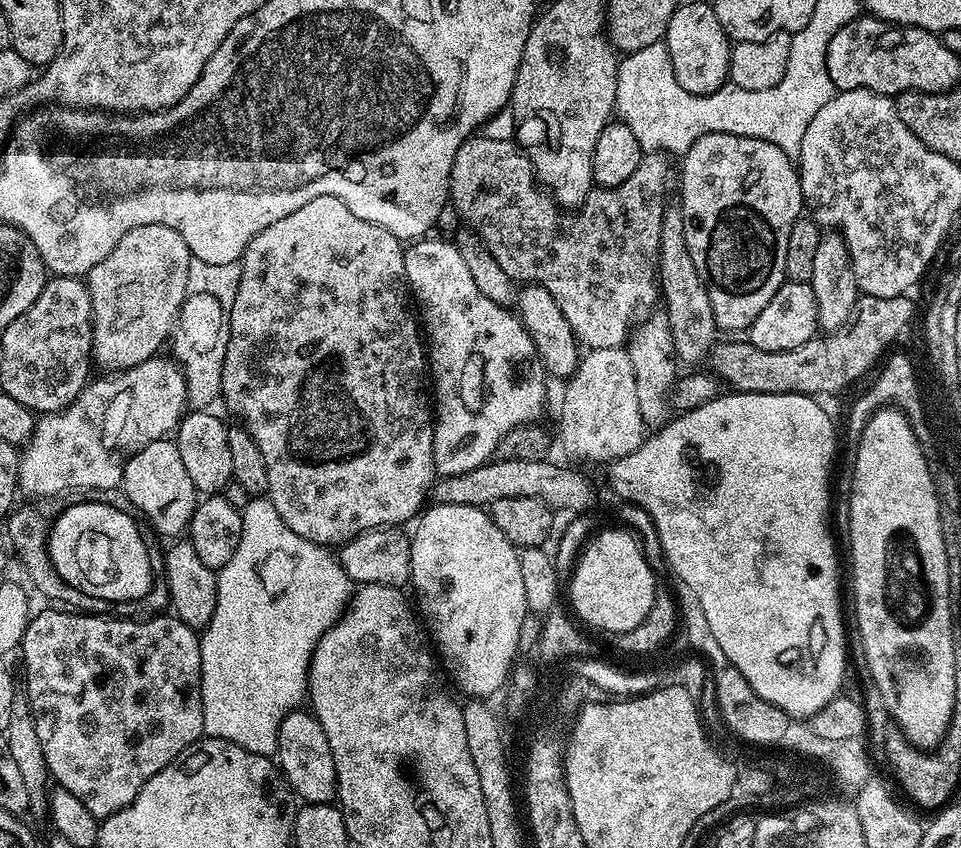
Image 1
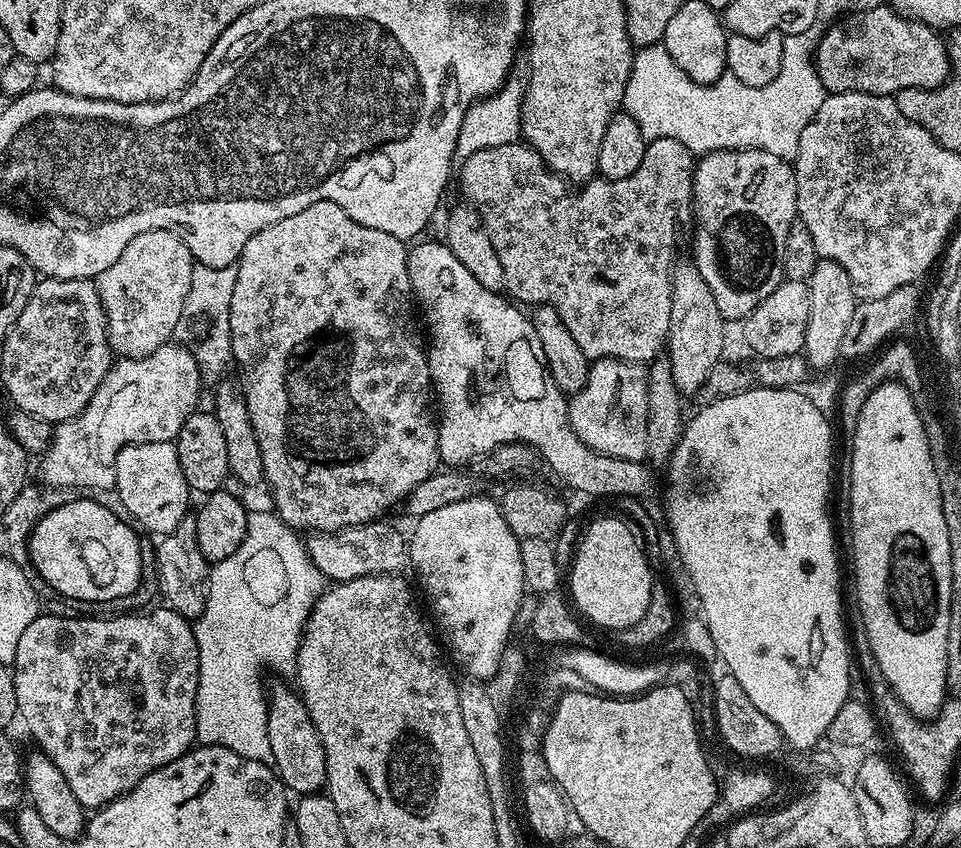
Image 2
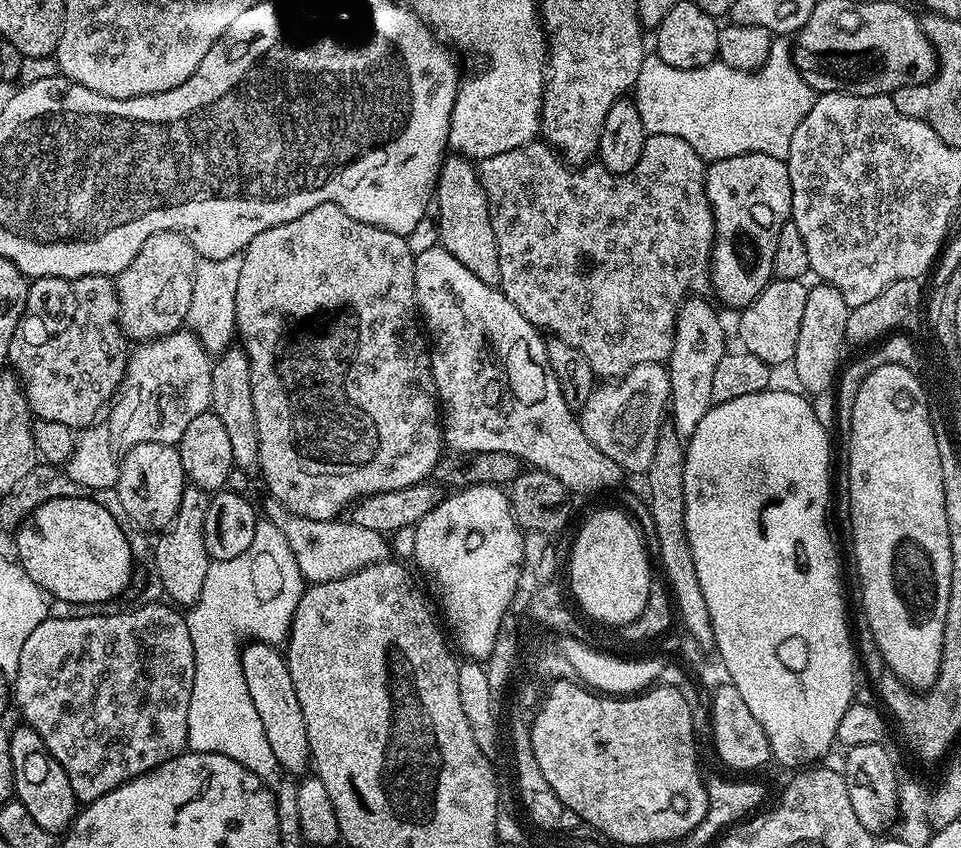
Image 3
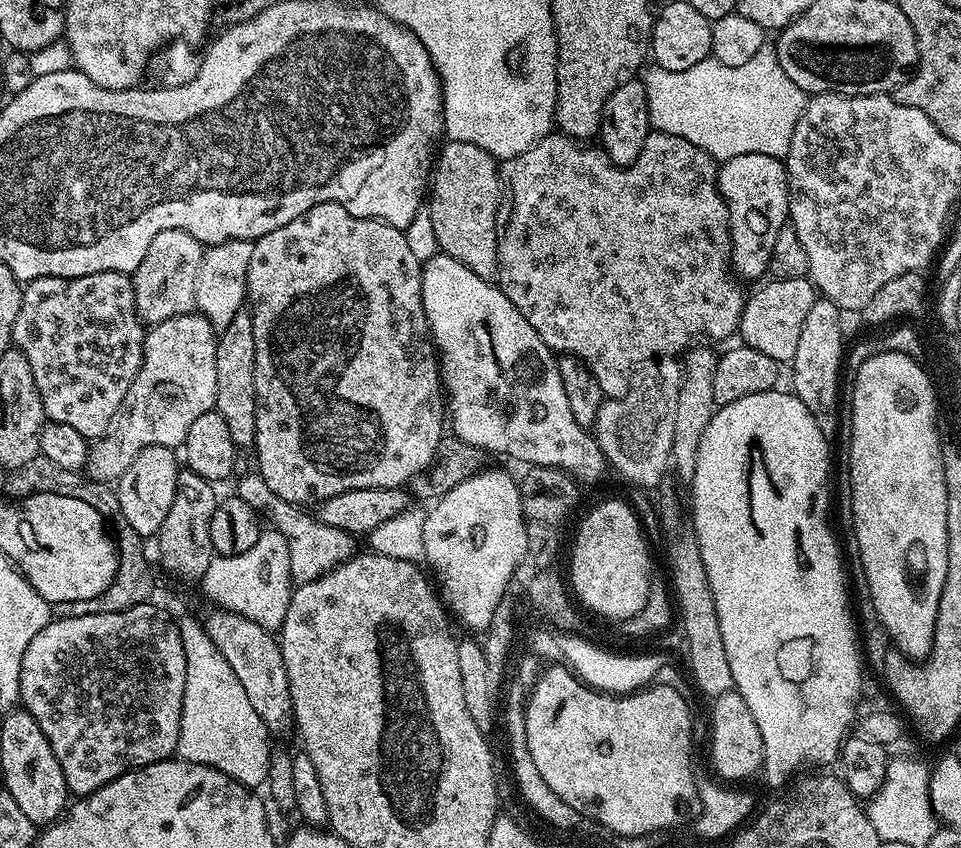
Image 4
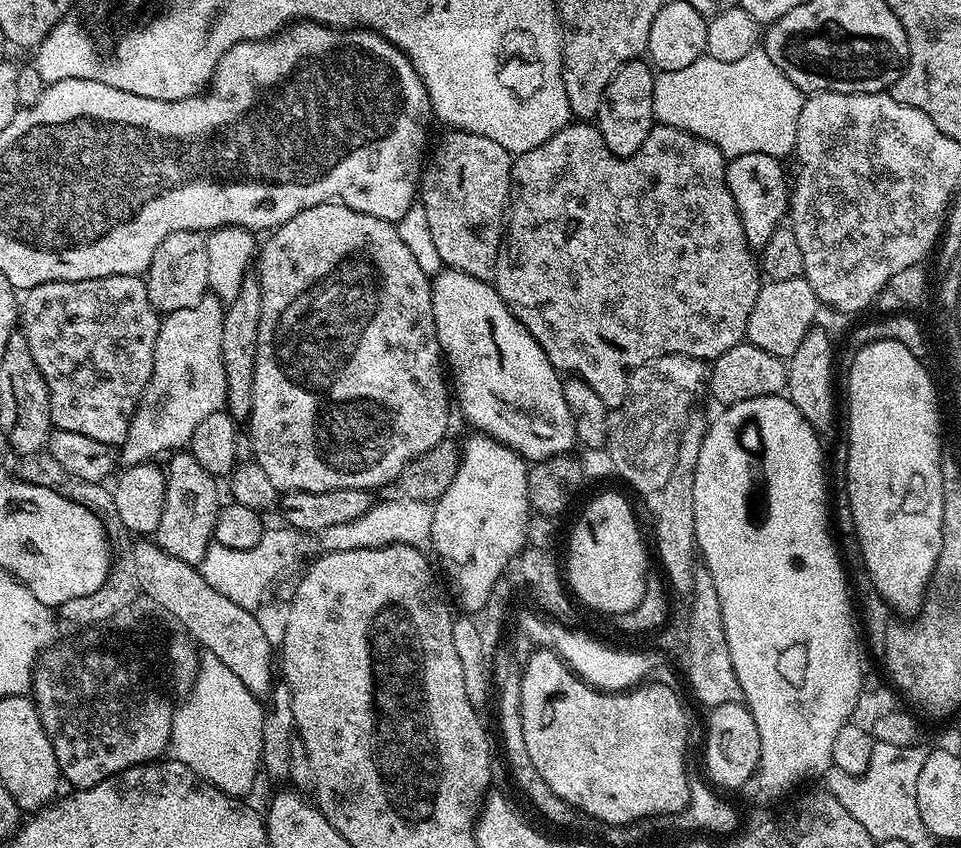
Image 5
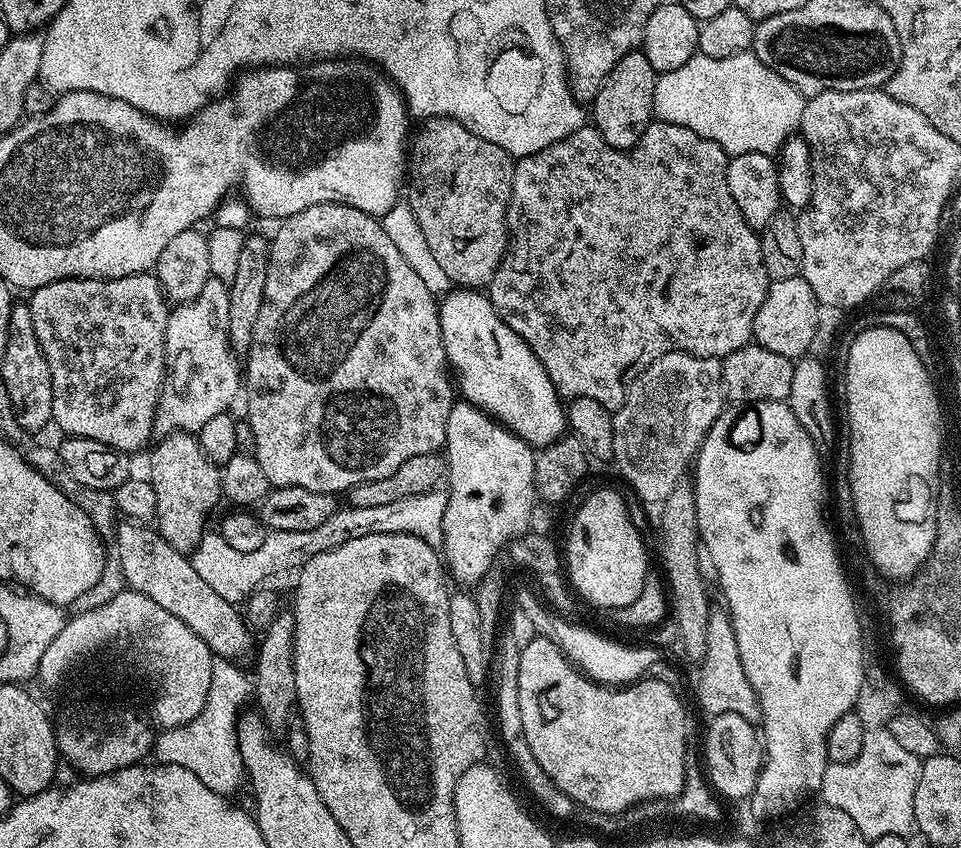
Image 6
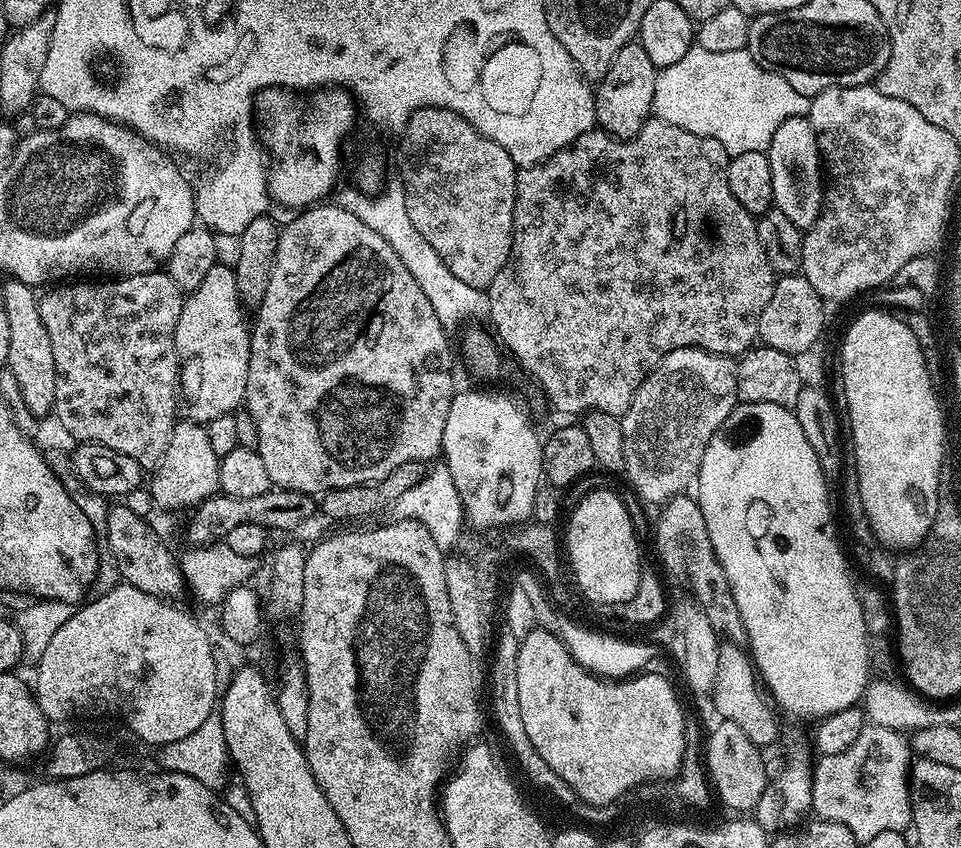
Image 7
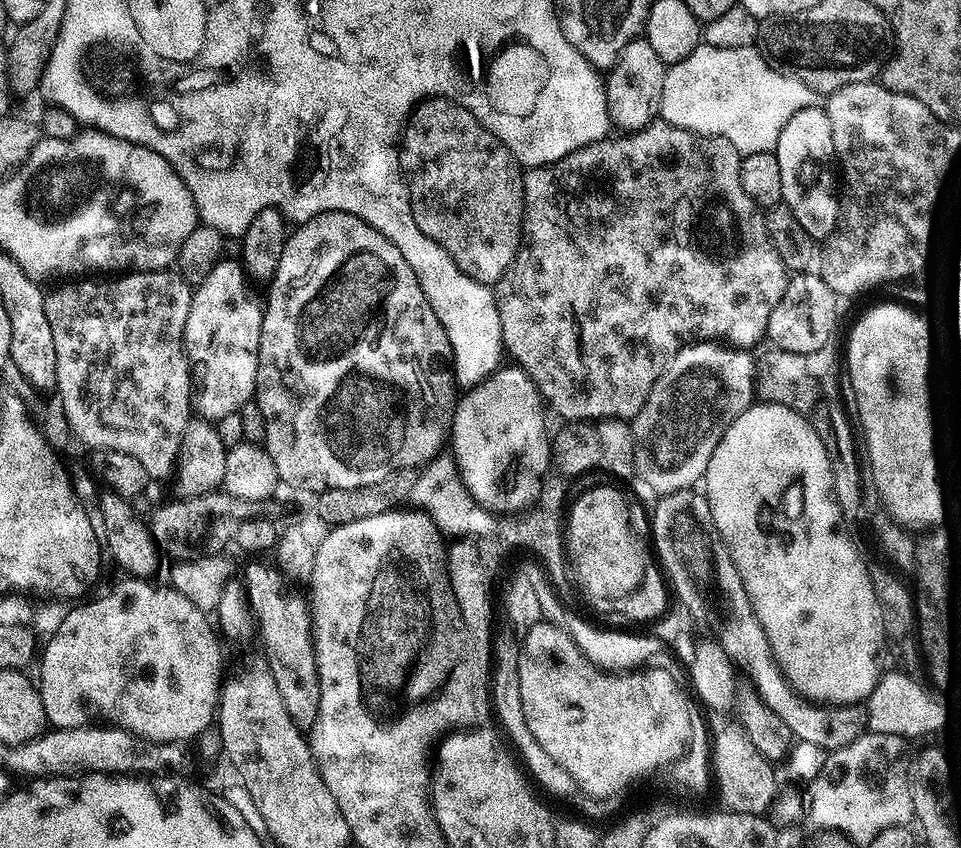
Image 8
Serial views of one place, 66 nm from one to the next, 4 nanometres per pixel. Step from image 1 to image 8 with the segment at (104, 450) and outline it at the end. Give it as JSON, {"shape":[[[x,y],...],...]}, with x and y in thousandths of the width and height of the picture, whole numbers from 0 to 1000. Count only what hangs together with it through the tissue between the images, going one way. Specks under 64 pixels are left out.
{"shape":[[[230,304],[223,314],[223,318],[219,318],[219,323],[214,323],[214,328],[210,328],[210,333],[203,336],[200,346],[200,355],[198,356],[198,375],[194,375],[194,389],[191,390],[191,414],[196,416],[196,427],[200,435],[200,452],[202,454],[202,481],[211,494],[219,496],[227,496],[235,493],[235,488],[243,488],[250,485],[250,480],[263,471],[266,466],[266,447],[268,446],[268,408],[273,399],[273,375],[275,374],[275,364],[273,362],[272,350],[266,350],[266,344],[261,340],[260,327],[254,320],[253,310],[249,305]]]}

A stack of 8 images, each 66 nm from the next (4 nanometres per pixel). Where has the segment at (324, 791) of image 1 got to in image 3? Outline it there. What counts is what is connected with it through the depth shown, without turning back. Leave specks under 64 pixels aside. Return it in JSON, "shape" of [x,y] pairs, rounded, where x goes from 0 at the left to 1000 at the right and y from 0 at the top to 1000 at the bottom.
{"shape":[[[258,757],[250,770],[250,784],[260,828],[264,828],[264,837],[268,837],[273,861],[277,861],[277,875],[281,875],[281,884],[285,884],[288,902],[297,906],[301,916],[315,916],[322,909],[325,886],[318,870],[318,847],[314,847],[310,818],[306,818],[306,804],[302,804],[297,770],[283,759]]]}

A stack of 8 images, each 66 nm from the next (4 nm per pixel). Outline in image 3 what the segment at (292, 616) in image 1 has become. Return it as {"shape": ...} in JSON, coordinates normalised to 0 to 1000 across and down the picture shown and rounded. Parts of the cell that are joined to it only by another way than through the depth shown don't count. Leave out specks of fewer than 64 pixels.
{"shape":[[[278,616],[267,617],[264,639],[260,639],[260,645],[262,651],[258,651],[258,656],[262,656],[262,660],[254,660],[254,654],[248,653],[248,658],[220,662],[214,672],[214,686],[210,686],[210,700],[206,700],[206,710],[202,710],[195,718],[191,732],[198,743],[198,758],[202,762],[202,814],[198,814],[198,842],[194,842],[194,856],[196,857],[196,882],[199,886],[213,887],[214,889],[233,889],[235,894],[241,894],[243,899],[256,903],[256,908],[268,913],[273,917],[279,917],[283,909],[288,909],[289,902],[285,894],[285,884],[281,884],[281,875],[277,875],[277,861],[273,861],[268,837],[264,837],[264,828],[260,828],[260,818],[256,814],[256,804],[250,784],[250,770],[252,761],[258,756],[286,762],[294,761],[299,756],[300,744],[304,742],[306,719],[314,705],[318,685],[315,677],[310,672],[310,663],[306,663],[306,653],[302,653],[302,639],[298,639],[298,634],[293,634],[293,625],[289,625],[289,620]]]}

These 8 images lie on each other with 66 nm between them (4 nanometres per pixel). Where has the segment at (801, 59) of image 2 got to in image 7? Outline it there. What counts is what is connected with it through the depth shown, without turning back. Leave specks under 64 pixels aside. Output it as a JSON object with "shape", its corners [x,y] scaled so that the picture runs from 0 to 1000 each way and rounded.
{"shape":[[[722,54],[714,64],[714,68],[710,68],[710,73],[701,73],[701,78],[690,81],[689,85],[689,123],[691,118],[691,129],[689,136],[693,144],[697,144],[701,149],[710,149],[714,153],[718,153],[718,158],[730,158],[732,160],[741,160],[747,167],[751,167],[762,184],[767,184],[773,179],[794,179],[799,171],[803,169],[805,158],[810,153],[810,149],[819,137],[836,137],[842,131],[842,114],[836,113],[830,106],[818,97],[809,85],[800,85],[781,61],[777,59],[755,59],[755,64],[743,64],[743,59],[735,59],[727,54]]]}

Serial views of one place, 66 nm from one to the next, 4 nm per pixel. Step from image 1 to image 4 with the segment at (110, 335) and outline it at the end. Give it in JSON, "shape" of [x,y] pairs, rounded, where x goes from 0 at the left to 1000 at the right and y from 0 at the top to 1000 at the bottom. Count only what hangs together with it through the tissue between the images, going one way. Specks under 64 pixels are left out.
{"shape":[[[169,271],[160,276],[152,304],[136,322],[142,368],[151,383],[157,384],[182,373],[197,371],[204,361],[206,318],[213,289],[207,288],[194,271]]]}

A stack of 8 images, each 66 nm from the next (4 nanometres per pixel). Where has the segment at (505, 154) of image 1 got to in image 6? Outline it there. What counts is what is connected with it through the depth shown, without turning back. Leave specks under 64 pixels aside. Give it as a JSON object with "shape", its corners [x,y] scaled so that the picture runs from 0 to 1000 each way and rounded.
{"shape":[[[680,140],[668,163],[656,176],[640,175],[626,163],[619,149],[600,150],[589,163],[560,177],[560,182],[540,185],[533,199],[533,228],[529,239],[529,295],[507,337],[506,348],[524,376],[527,384],[556,413],[560,427],[569,436],[584,468],[609,467],[618,469],[627,481],[640,483],[647,479],[656,445],[677,432],[682,425],[698,415],[719,415],[721,420],[752,422],[764,413],[775,410],[783,401],[785,370],[797,351],[801,327],[793,309],[793,295],[788,270],[776,262],[760,219],[755,215],[759,183],[739,163],[730,163],[714,149],[695,142]]]}

